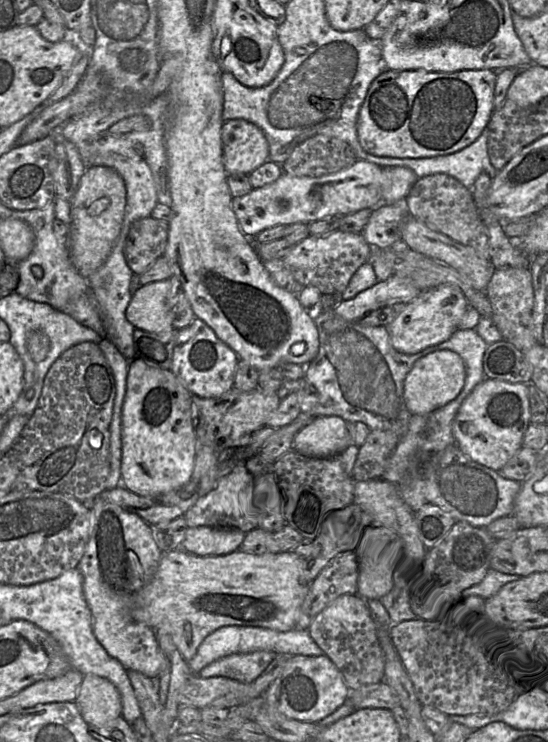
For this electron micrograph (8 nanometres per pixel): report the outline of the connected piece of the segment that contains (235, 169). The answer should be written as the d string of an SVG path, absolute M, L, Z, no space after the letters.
M244 119L224 121L221 129L223 164L228 174L249 175L269 159L264 132Z

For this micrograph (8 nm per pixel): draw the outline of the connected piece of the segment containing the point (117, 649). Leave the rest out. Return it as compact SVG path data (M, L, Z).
M96 499L88 505L92 515L92 525L86 549L76 568L83 577L83 593L92 614L92 630L97 641L106 652L118 660L126 670L134 670L151 679L158 678L162 671L162 654L155 631L149 626L134 621L131 617L133 599L152 579L161 558L150 525L138 515L121 507Z

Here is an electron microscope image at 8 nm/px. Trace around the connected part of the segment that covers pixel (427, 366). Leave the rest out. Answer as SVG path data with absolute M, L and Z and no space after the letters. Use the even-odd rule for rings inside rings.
M449 349L431 352L419 358L404 381L404 396L412 415L428 415L454 400L462 391L466 368L461 356Z

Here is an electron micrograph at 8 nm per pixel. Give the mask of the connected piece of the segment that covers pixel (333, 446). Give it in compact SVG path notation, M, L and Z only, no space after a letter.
M339 416L317 417L297 433L293 450L316 457L339 456L352 444L347 422Z

